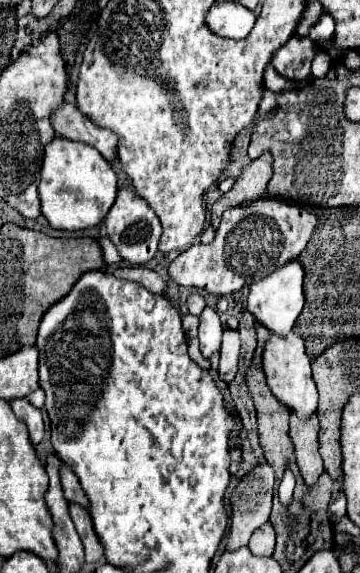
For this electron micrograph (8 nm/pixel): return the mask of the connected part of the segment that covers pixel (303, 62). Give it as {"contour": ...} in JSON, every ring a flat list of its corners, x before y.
{"contour":[[293,35,271,59,273,67,285,79,307,79,311,75,311,61,317,51,309,37]]}

